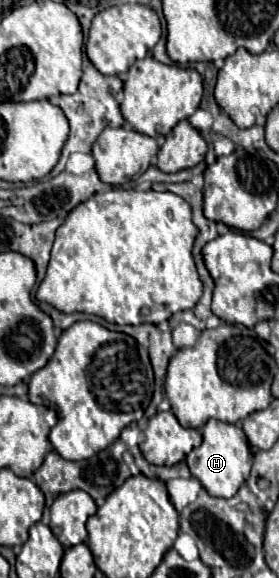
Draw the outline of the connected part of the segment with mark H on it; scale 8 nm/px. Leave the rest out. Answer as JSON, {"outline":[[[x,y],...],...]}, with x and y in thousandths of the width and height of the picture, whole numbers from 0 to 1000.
{"outline":[[[753,725],[724,739],[724,770],[688,777],[667,791],[667,801],[681,808],[681,818],[717,832],[717,839],[760,856],[760,860],[832,860],[860,839],[889,829],[896,808],[903,808],[903,784],[882,763],[875,746],[853,735],[796,732],[781,725]]]}

